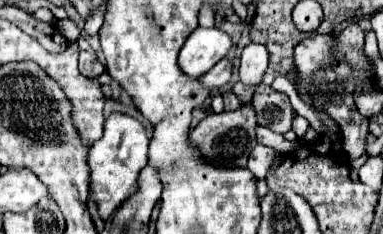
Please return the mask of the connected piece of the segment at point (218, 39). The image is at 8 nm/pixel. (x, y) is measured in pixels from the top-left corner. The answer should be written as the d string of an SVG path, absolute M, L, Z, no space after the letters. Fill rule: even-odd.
M196 28L184 42L178 64L190 78L204 76L218 60L230 52L232 40L218 28Z

